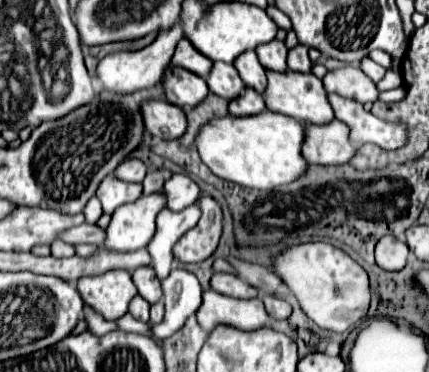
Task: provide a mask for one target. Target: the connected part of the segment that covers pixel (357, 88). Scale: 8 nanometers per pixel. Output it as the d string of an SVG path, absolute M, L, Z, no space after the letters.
M346 65L342 69L328 71L326 77L322 79L324 89L328 93L338 93L346 99L354 99L358 103L368 103L378 99L378 89L372 83L370 77L366 77L358 67Z

